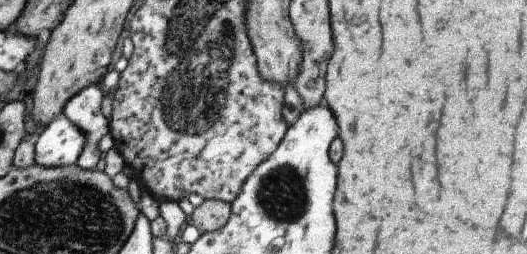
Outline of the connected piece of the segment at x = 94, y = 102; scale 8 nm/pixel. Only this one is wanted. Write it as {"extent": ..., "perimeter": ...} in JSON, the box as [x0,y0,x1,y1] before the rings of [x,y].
{"extent":[64,84,109,170],"perimeter":[[[101,84],[89,85],[64,106],[64,116],[71,124],[76,124],[86,136],[86,148],[82,148],[77,165],[84,170],[98,170],[101,152],[98,142],[109,133],[109,119],[102,114],[102,100],[105,89]]]}

